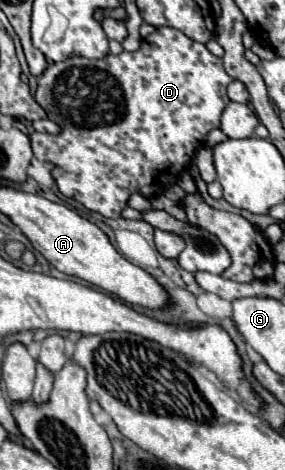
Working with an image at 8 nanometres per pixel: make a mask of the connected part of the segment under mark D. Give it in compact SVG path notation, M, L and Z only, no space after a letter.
M158 27L152 35L148 35L144 41L142 41L142 47L134 53L120 53L120 55L106 55L102 59L86 59L86 57L70 57L62 63L52 63L44 75L40 77L38 81L38 87L36 87L36 93L34 93L34 99L36 103L46 111L46 117L50 121L54 121L58 127L60 127L60 133L54 135L54 137L36 137L34 133L30 135L30 141L32 141L32 151L36 155L36 159L40 161L48 161L54 165L52 169L52 177L56 179L56 185L60 189L62 195L70 197L70 199L76 199L80 201L84 207L88 207L90 211L96 211L104 217L120 217L122 209L128 205L128 199L132 193L140 193L142 197L154 197L154 195L160 195L164 193L164 189L172 183L178 181L178 175L188 167L188 163L192 161L194 157L194 151L206 143L206 137L208 133L212 131L212 127L218 127L220 125L220 115L224 111L224 107L230 103L228 95L226 95L226 87L228 83L232 81L232 77L224 71L222 67L222 59L212 55L202 43L196 43L192 41L190 37L186 37L184 33L180 33L178 29L172 29L172 27Z

